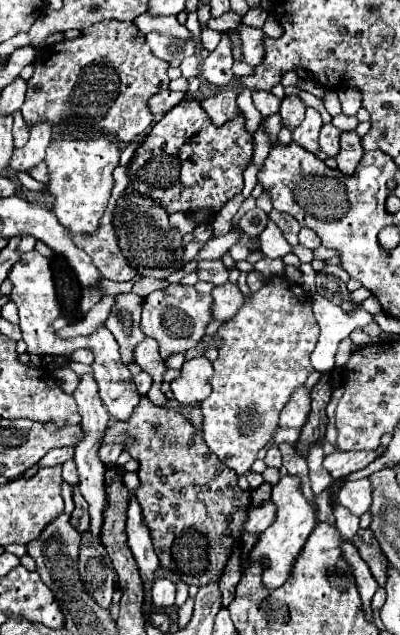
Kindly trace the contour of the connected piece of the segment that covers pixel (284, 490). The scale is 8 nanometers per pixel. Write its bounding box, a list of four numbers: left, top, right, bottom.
[247,475,317,589]

